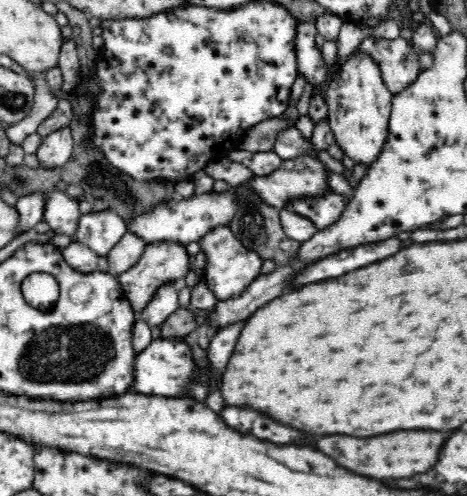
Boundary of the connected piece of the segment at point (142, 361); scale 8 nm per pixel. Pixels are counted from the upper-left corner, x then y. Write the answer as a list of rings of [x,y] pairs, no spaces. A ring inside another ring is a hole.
[[[182,339],[154,340],[142,351],[136,354],[134,362],[134,378],[132,391],[157,397],[182,398],[188,396],[188,386],[196,376],[197,365],[192,357],[192,350]]]

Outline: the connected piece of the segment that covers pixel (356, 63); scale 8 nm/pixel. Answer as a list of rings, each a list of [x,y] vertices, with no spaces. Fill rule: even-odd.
[[[354,51],[347,61],[339,68],[336,84],[338,88],[330,88],[332,92],[325,92],[325,101],[328,104],[327,121],[334,133],[335,142],[354,163],[366,165],[368,168],[379,157],[384,143],[388,140],[388,125],[391,113],[393,94],[388,90],[378,63],[362,51]]]

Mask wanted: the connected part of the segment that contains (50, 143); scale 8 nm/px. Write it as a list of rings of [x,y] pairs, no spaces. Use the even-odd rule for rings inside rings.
[[[70,125],[62,127],[42,138],[36,156],[41,164],[49,166],[45,170],[54,171],[67,163],[72,156],[74,143]]]

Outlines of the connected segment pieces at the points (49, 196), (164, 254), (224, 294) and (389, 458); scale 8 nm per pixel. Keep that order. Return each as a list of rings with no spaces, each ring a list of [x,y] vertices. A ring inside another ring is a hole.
[[[54,188],[45,194],[46,202],[44,221],[50,225],[56,235],[62,234],[74,238],[81,218],[79,202],[70,198],[64,189]]]
[[[156,241],[147,243],[138,263],[131,270],[116,275],[116,279],[120,281],[123,296],[126,296],[132,305],[132,311],[142,312],[162,284],[176,280],[182,285],[181,281],[184,280],[191,268],[192,263],[190,255],[186,251],[186,245],[172,241]]]
[[[231,226],[217,227],[209,231],[198,242],[201,244],[202,253],[206,253],[207,268],[203,277],[204,282],[210,287],[210,290],[216,295],[216,298],[226,302],[228,298],[240,296],[258,274],[261,274],[264,260],[254,250],[248,250],[239,238],[232,233]]]
[[[398,430],[392,434],[382,434],[376,438],[350,438],[350,436],[326,436],[318,440],[318,450],[330,456],[336,464],[372,478],[410,478],[432,470],[438,462],[438,454],[450,434],[436,430]],[[374,468],[374,470],[360,470]]]

